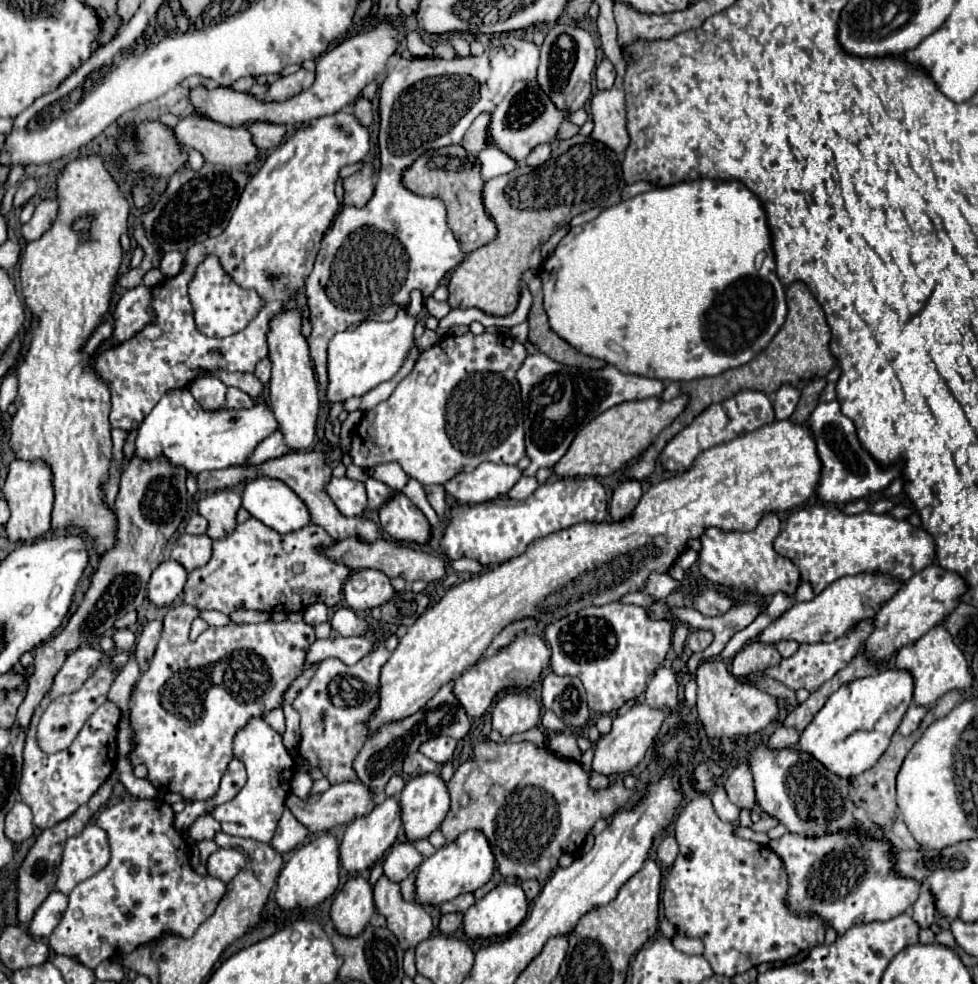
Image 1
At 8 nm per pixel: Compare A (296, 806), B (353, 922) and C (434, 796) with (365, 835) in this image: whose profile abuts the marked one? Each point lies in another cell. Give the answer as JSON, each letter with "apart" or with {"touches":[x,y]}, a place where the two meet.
{"A":{"touches":[360,815]},"B":{"touches":[358,873]},"C":{"touches":[400,812]}}

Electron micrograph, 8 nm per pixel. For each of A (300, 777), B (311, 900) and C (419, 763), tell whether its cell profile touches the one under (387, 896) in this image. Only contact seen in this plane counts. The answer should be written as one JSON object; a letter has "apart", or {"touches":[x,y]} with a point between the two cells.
{"A":"apart","B":"apart","C":"apart"}

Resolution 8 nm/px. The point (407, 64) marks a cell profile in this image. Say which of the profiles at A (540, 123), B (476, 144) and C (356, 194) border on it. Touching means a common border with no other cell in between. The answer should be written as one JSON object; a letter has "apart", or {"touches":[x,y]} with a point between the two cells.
{"A":{"touches":[509,90]},"B":{"touches":[472,123]},"C":{"touches":[369,198]}}

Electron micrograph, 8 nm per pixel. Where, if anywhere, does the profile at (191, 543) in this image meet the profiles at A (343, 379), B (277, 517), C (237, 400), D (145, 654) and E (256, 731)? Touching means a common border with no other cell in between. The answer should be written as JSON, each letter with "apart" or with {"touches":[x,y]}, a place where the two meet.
{"A":"apart","B":"apart","C":"apart","D":"apart","E":"apart"}

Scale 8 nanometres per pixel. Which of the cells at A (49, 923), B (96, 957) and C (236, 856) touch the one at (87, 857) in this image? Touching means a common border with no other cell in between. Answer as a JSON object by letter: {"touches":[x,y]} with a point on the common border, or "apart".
{"A":{"touches":[61,892]},"B":{"touches":[107,860]},"C":"apart"}

